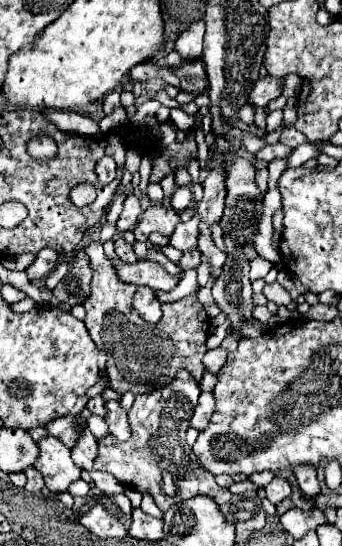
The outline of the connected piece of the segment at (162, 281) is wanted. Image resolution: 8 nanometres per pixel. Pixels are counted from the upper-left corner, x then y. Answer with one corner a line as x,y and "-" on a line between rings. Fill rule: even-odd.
112,240
104,242
104,252
110,258
114,258
116,270
118,270
118,276
120,276
122,282
136,284
136,286
148,286
148,288
164,290
164,292
170,292
180,282
178,276
170,276
156,262
136,262
136,264
124,264
124,262
120,262
118,256
114,254
114,242

